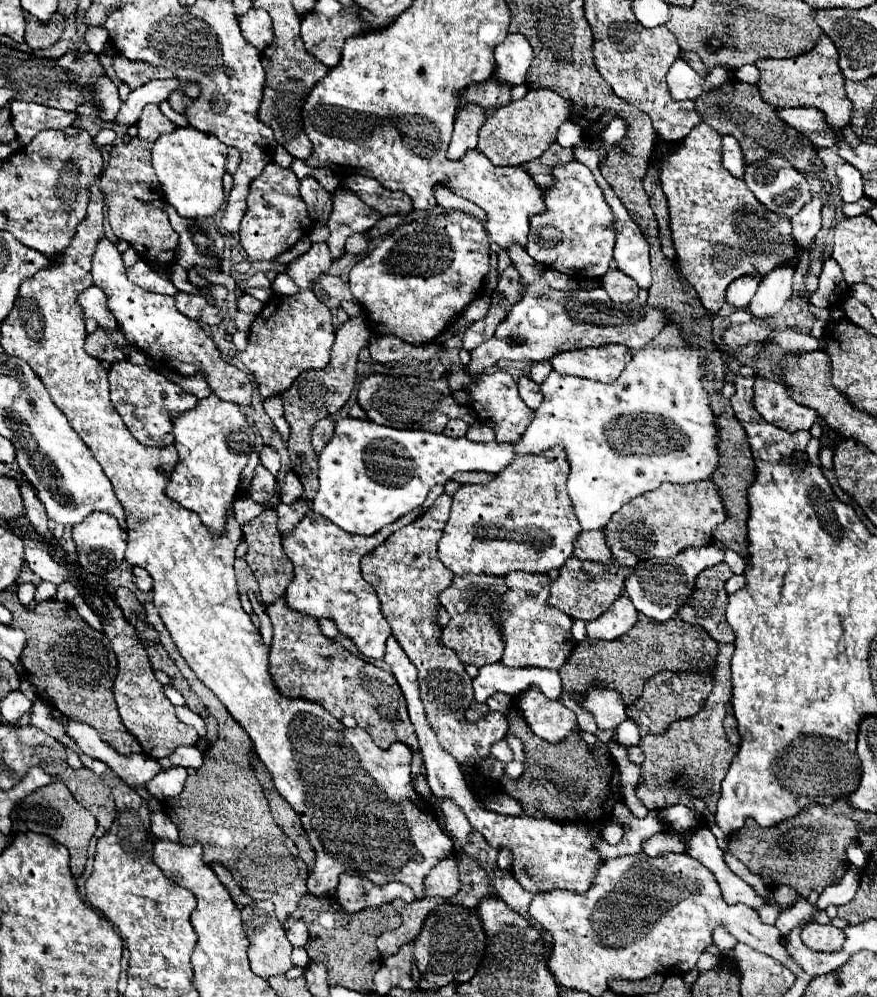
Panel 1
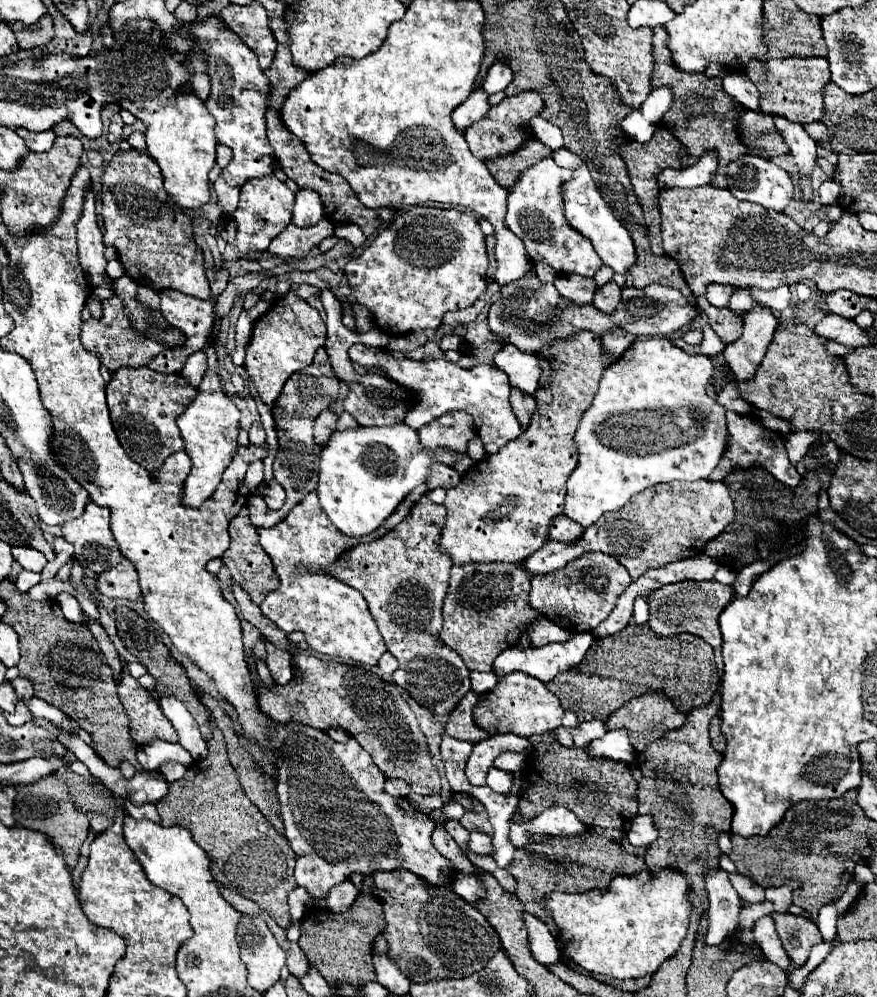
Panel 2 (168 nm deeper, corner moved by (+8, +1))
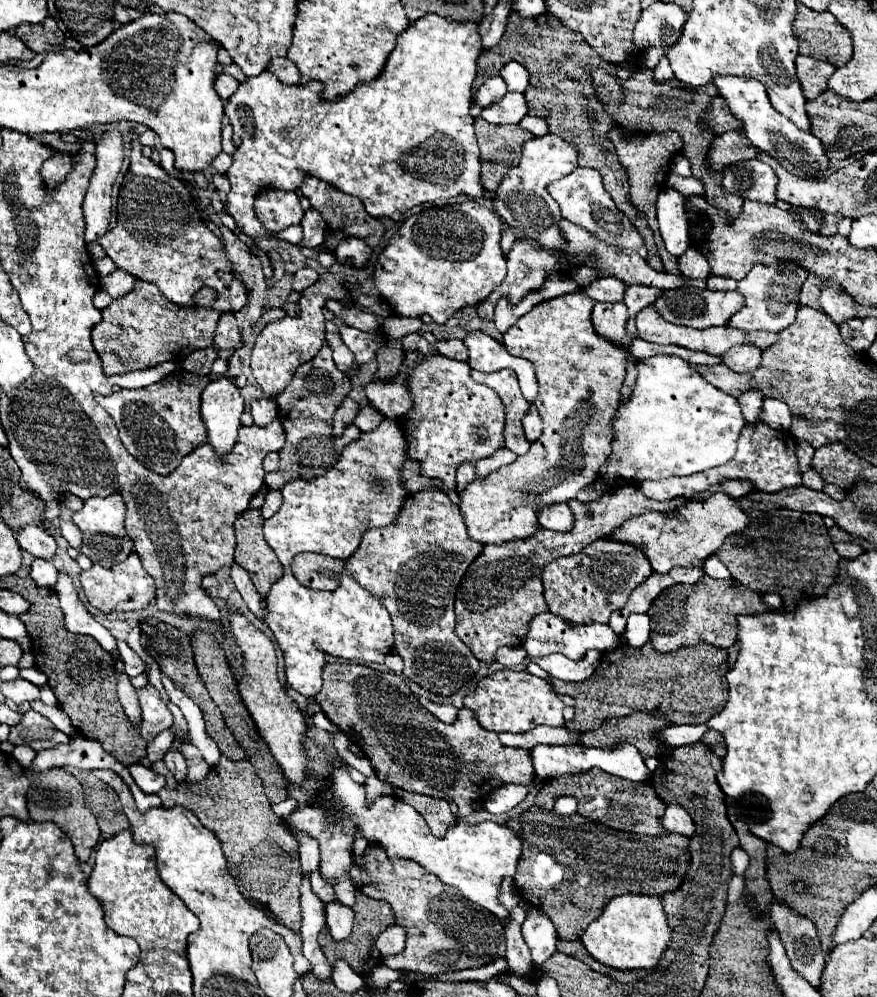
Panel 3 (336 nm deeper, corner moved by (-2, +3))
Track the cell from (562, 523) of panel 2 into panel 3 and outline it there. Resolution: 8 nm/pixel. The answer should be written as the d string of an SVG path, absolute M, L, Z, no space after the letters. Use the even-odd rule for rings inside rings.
M568 504L544 506L544 510L540 510L540 526L556 532L568 532L574 526L574 514Z

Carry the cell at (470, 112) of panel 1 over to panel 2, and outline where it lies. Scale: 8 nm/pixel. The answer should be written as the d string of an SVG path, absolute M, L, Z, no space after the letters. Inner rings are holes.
M476 88L466 102L462 102L454 112L452 112L452 124L458 132L464 132L468 126L476 124L480 118L486 116L486 112L490 110L488 104L488 94L482 88Z

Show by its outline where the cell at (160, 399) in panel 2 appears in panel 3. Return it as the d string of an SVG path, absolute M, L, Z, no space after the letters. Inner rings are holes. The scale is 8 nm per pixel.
M178 370L176 374L140 388L140 390L116 390L104 398L104 410L114 418L120 438L130 454L142 462L148 470L168 476L182 462L186 454L206 442L208 430L200 422L200 394L210 378Z

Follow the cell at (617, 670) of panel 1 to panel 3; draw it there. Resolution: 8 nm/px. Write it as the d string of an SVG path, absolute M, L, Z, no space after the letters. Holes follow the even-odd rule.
M650 644L640 650L618 646L602 654L602 662L592 678L582 682L564 682L552 678L554 690L574 698L574 718L566 722L572 732L588 732L606 718L620 718L636 710L664 718L672 724L704 724L722 710L726 698L724 676L728 672L728 652L712 644L680 648L672 654L660 654Z

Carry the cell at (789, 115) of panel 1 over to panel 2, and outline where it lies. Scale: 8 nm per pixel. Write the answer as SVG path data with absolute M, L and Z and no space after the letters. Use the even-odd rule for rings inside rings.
M746 110L740 118L740 136L742 136L742 142L752 146L754 154L762 158L774 158L790 150L786 148L782 134L774 128L772 114Z

